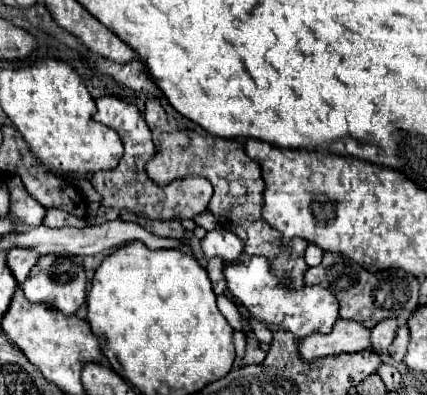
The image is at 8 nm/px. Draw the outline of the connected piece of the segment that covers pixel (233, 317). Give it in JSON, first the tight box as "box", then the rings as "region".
{"box":[218,296,244,332],"region":[[[220,296],[220,298],[218,298],[218,310],[220,310],[220,314],[228,320],[228,324],[230,324],[232,328],[244,332],[244,322],[242,322],[242,316],[240,316],[240,312],[238,312],[238,308],[236,308],[234,302],[230,302],[226,296]]]}

